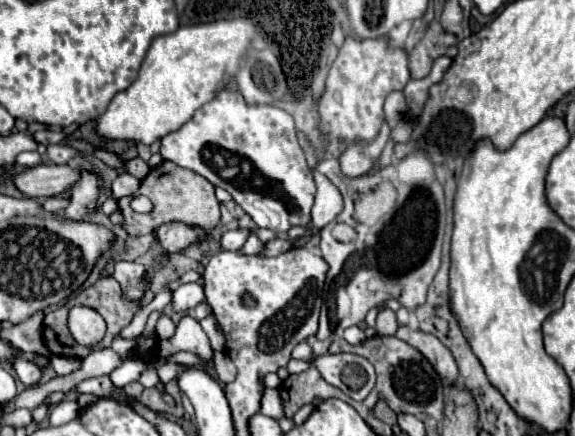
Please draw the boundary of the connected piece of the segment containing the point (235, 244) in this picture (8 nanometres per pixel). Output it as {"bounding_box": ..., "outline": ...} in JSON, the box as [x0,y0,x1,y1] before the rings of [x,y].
{"bounding_box":[221,228,251,250],"outline":[[[239,228],[239,230],[233,230],[233,232],[225,232],[221,236],[221,246],[225,250],[239,250],[249,236],[251,236],[249,228]]]}

